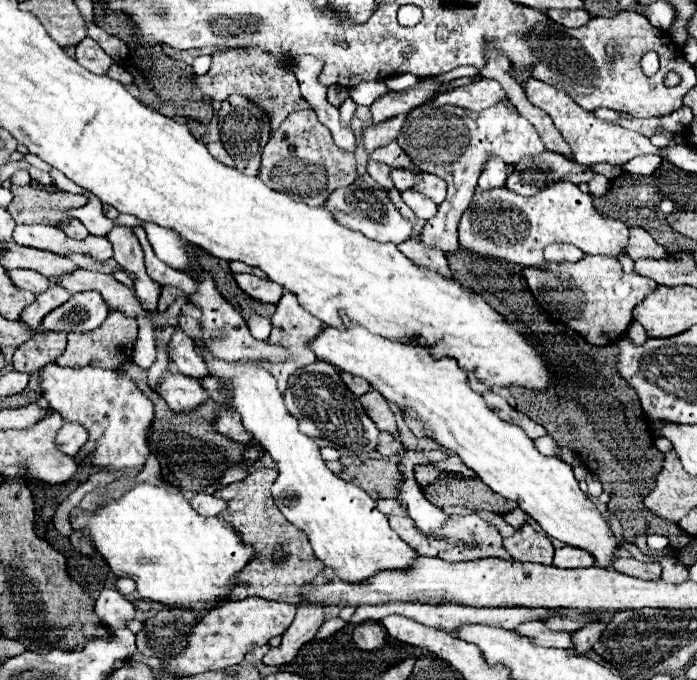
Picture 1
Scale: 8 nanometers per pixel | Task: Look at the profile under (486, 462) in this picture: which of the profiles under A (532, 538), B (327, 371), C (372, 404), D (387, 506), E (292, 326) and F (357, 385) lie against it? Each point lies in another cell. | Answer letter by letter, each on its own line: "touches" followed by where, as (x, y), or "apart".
A: touches (544, 532)
B: touches (330, 364)
C: touches (381, 395)
D: apart
E: touches (312, 339)
F: touches (359, 377)

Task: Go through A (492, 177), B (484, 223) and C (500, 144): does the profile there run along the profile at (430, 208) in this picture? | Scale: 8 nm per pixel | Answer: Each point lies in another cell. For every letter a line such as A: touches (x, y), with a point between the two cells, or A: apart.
A: apart
B: apart
C: touches (434, 215)

